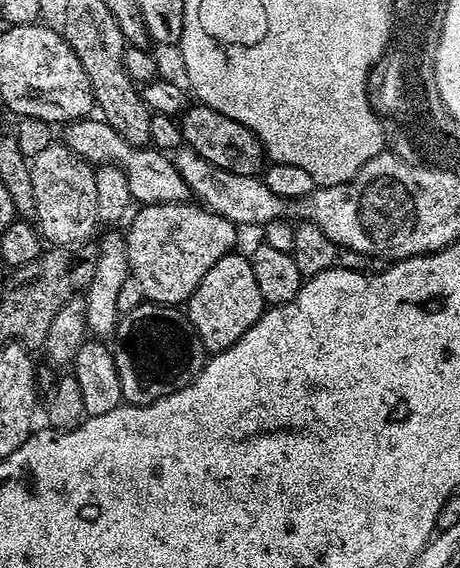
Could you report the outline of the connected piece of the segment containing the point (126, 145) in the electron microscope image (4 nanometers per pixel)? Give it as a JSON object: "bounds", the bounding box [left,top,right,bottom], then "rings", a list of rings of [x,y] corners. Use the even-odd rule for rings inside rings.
{"bounds":[63,118,189,205],"rings":[[[85,118],[73,120],[63,129],[63,143],[76,156],[81,156],[93,166],[111,165],[114,163],[125,172],[129,184],[129,194],[137,205],[170,204],[184,202],[189,199],[188,183],[180,177],[175,163],[163,151],[152,146],[136,148],[118,130],[114,130],[102,118]],[[168,158],[168,160],[167,160]]]}

